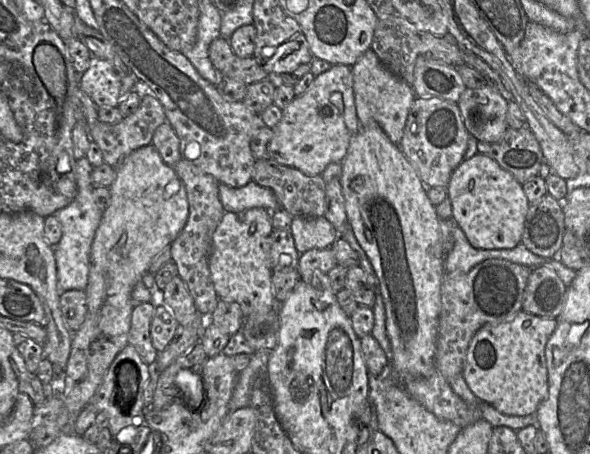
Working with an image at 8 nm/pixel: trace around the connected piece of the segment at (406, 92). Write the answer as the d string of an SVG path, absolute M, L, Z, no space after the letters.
M369 48L351 67L357 118L361 126L377 124L389 139L399 145L405 123L416 98L411 85L391 72Z

